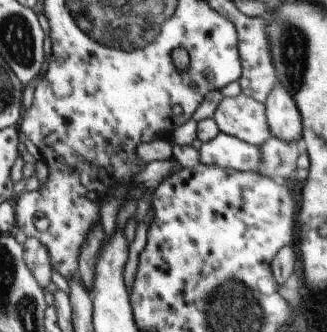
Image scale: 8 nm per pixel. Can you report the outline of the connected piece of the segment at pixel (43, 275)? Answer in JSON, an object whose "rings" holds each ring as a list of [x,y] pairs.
{"rings":[[[27,237],[24,243],[24,261],[39,286],[44,289],[51,284],[51,257],[47,247],[35,237]]]}

